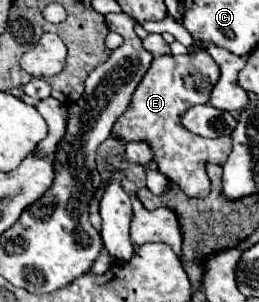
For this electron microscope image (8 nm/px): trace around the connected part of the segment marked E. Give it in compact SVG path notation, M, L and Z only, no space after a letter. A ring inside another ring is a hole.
M207 51L187 53L187 55L161 55L155 57L149 71L137 85L131 105L115 121L111 137L123 143L147 141L153 151L153 163L167 179L175 181L185 195L189 197L207 197L209 195L209 177L205 175L205 165L215 163L223 165L231 151L231 138L221 136L205 138L183 129L179 121L179 99L195 105L207 103L213 85L219 79L219 67Z

